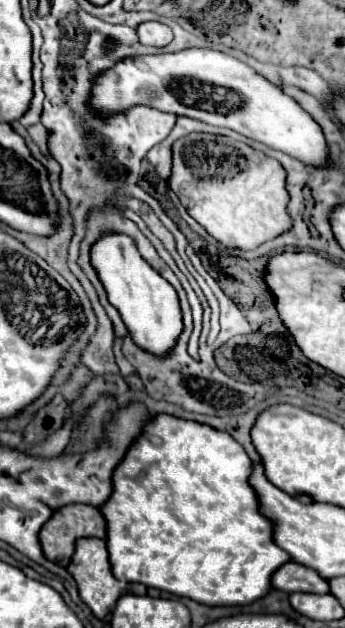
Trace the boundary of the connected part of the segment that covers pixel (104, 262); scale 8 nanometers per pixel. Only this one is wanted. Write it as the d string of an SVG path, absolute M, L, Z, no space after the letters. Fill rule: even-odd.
M103 232L101 238L91 246L89 262L101 280L111 306L115 306L137 346L151 354L165 354L183 330L179 298L173 286L163 280L137 250L131 236L121 232Z

